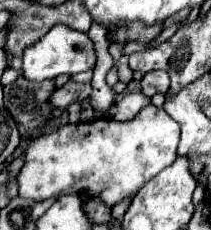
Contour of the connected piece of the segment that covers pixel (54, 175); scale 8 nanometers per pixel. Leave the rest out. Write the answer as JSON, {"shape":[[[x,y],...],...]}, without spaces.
{"shape":[[[147,105],[131,121],[99,117],[77,125],[65,125],[49,135],[41,135],[25,149],[25,163],[19,171],[19,195],[45,201],[67,193],[99,199],[107,207],[135,197],[145,181],[177,159],[181,129],[163,107]]]}

